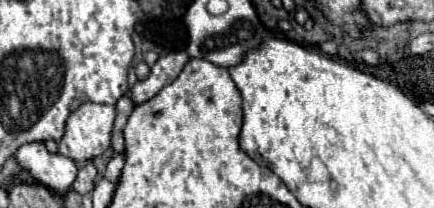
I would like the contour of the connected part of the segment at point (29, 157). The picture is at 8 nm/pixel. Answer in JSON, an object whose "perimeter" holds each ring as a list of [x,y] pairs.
{"perimeter":[[[24,144],[16,152],[16,162],[20,168],[28,170],[36,182],[66,192],[74,182],[78,168],[76,162],[62,154],[48,154],[44,144]]]}

